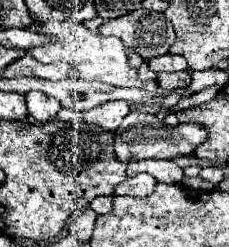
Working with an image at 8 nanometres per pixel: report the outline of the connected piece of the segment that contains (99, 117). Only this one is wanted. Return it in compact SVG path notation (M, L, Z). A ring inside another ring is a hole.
M115 100L115 102L105 102L101 106L95 106L87 112L61 108L57 118L63 122L87 122L103 128L105 132L115 132L127 114L129 114L129 104L123 100Z

